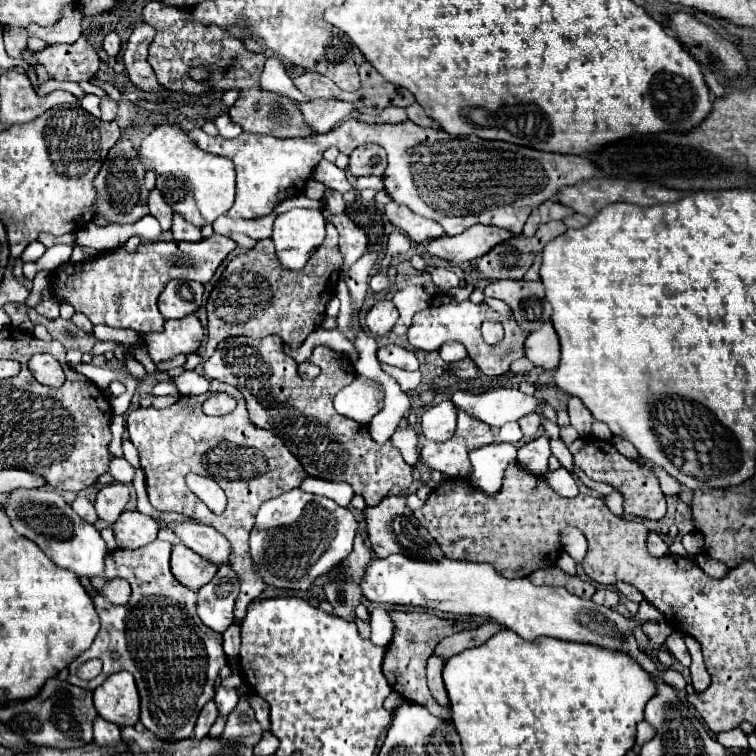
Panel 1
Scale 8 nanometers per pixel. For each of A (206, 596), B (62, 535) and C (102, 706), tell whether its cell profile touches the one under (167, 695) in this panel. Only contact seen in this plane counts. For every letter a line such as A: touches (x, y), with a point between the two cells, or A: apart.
A: touches (202, 621)
B: touches (103, 569)
C: touches (135, 684)

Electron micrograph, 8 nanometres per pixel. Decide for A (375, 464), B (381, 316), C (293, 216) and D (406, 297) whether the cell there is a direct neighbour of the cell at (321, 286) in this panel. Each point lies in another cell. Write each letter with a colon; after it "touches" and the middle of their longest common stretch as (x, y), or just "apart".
A: touches (247, 336)
B: apart
C: touches (304, 264)
D: apart

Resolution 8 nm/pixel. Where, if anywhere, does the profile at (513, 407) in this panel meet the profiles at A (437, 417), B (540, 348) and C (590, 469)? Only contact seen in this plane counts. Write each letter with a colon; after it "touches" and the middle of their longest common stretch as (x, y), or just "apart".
A: touches (453, 404)
B: apart
C: apart

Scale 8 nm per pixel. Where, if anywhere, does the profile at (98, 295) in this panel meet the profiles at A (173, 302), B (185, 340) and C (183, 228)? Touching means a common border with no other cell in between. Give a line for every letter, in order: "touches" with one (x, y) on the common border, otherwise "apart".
A: touches (166, 285)
B: touches (157, 332)
C: touches (186, 240)

